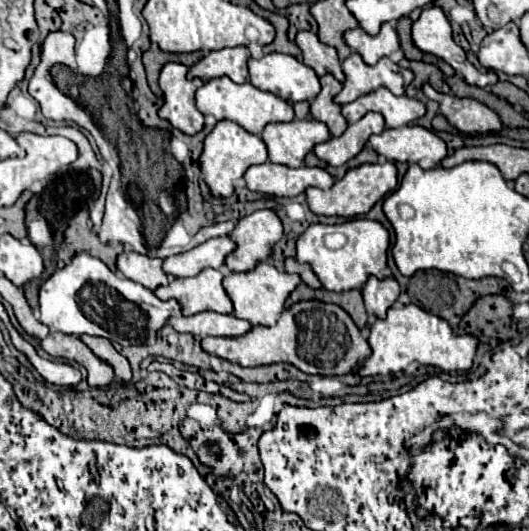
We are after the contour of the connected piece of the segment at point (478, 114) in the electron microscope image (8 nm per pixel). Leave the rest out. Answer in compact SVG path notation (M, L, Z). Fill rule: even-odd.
M425 83L423 93L427 99L439 103L441 115L445 115L447 121L461 133L499 133L503 127L497 113L475 99L439 93L429 83Z

